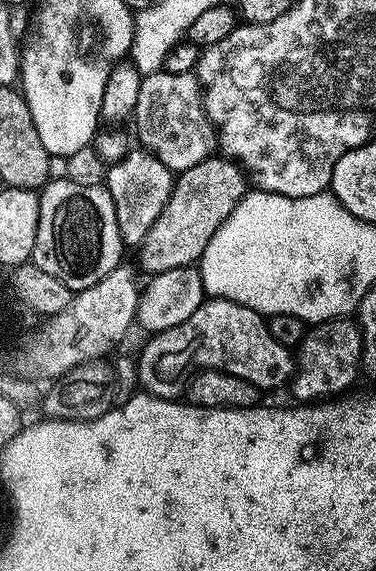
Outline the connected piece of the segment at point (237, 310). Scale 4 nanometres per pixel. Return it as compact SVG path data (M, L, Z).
M205 298L204 304L194 309L194 313L190 313L190 317L182 321L182 325L155 332L149 339L152 340L140 351L140 383L147 394L155 395L157 399L179 400L185 394L190 377L201 371L225 371L242 377L261 389L280 387L283 383L285 386L294 374L293 352L278 345L278 341L270 337L267 318L259 311L229 299Z

